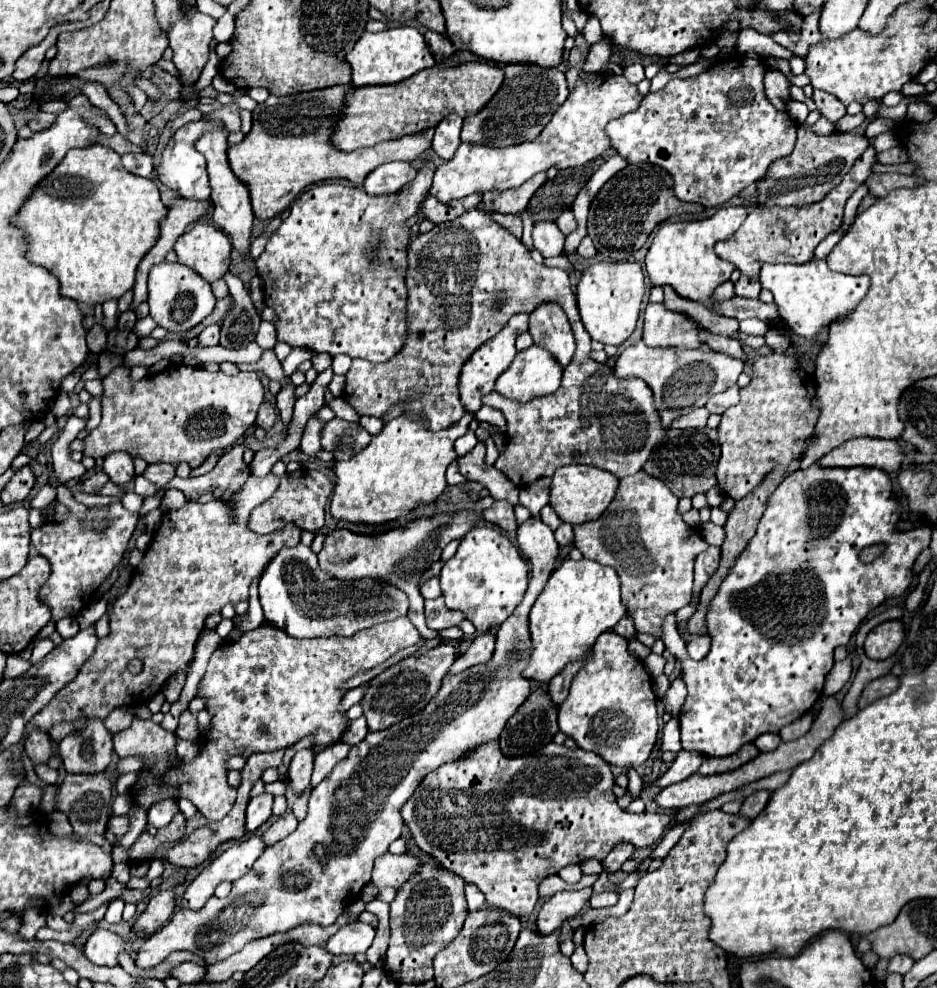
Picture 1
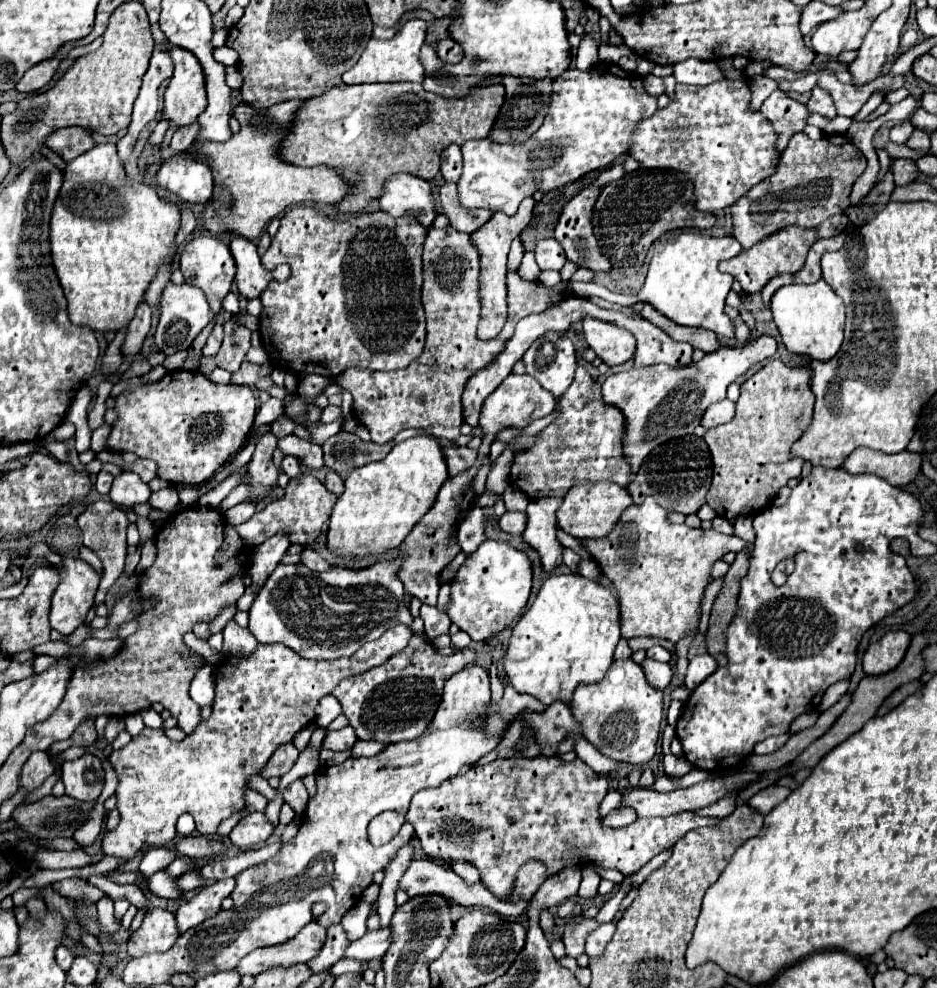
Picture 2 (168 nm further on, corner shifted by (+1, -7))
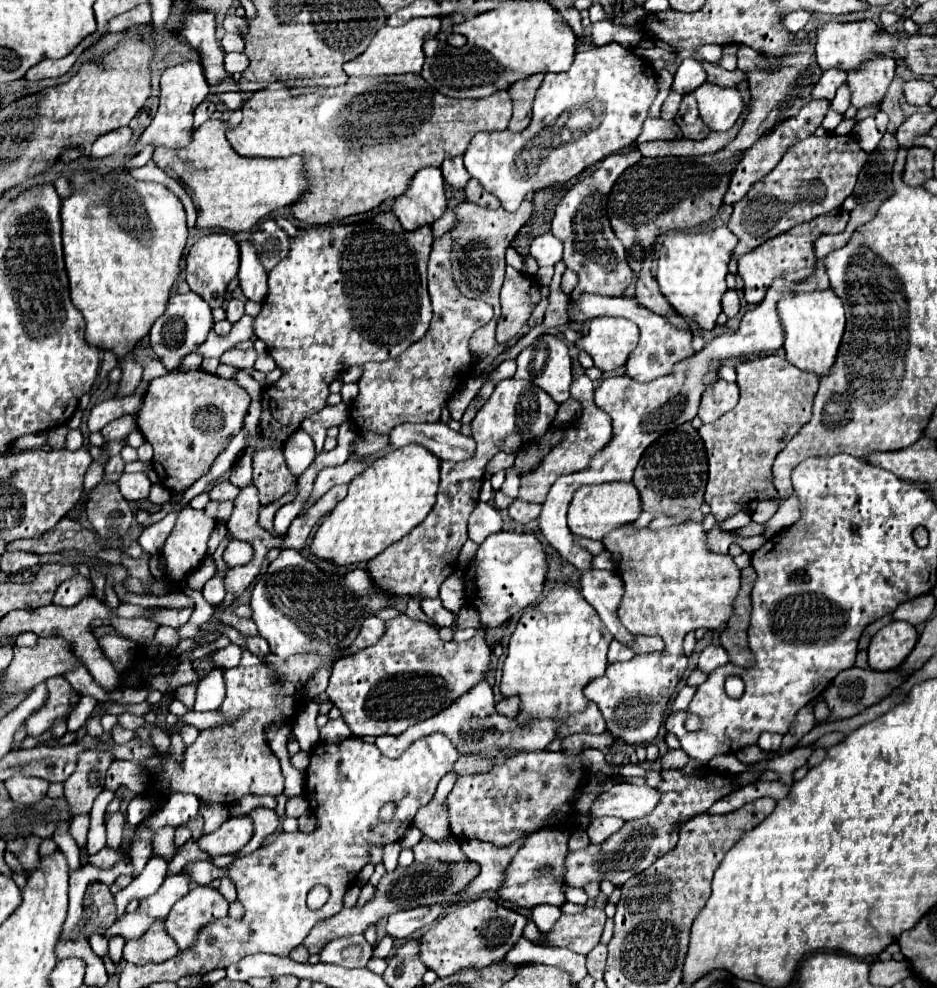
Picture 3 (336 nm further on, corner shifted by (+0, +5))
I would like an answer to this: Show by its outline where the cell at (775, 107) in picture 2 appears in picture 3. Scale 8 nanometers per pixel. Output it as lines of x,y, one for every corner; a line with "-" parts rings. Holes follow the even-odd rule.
812,99
812,101
808,101
808,103
804,105
804,109
800,109
800,113
798,113
796,117
784,119
782,123
778,123
776,127
772,127
768,133
764,133
764,135
760,137
760,141
756,141
756,143
746,151
746,157
742,159
742,163
738,165
736,173
734,173
732,179
730,179
730,187
728,187
726,195
724,195
724,201
726,201
728,205
734,205
736,201
740,201
740,199
744,197
744,193
748,193
748,189
750,189
752,183
760,181
766,173
770,173
770,171
776,167
776,163
780,161
780,157
784,155
784,151
786,151
790,145
794,145
794,143
806,139
808,135
812,135
812,133
816,131
816,127
818,127
818,125
822,123
822,119
824,119
828,107
830,107
828,101
824,101
824,99

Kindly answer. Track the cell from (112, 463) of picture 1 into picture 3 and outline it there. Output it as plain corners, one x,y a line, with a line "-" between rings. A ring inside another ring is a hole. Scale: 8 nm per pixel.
122,473
116,483
120,487
120,493
126,497
126,501
146,499
152,485
146,473

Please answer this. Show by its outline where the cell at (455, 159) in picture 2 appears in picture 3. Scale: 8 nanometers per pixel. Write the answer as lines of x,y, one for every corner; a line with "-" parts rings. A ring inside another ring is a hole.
452,157
452,159
446,159
442,163
442,175
444,175
444,181
450,183
454,189
464,189
464,185
468,183
468,171
464,169
464,163
462,163
462,157

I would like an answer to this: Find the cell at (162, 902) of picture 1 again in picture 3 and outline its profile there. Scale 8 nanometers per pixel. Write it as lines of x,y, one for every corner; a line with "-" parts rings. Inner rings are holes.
156,919
140,939
128,941
124,945
124,959
136,965
144,965
148,961
166,961
176,953
178,945
166,933
164,919

